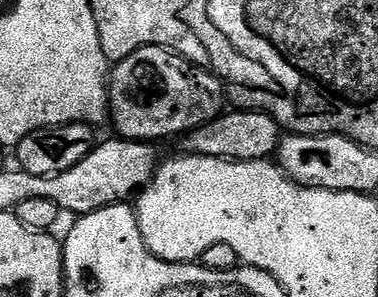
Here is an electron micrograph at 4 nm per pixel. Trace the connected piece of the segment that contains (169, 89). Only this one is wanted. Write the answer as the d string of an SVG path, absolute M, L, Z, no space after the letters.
M144 46L112 67L107 110L122 138L156 143L157 138L184 136L222 113L225 90L222 79L198 68L186 58L161 46Z

